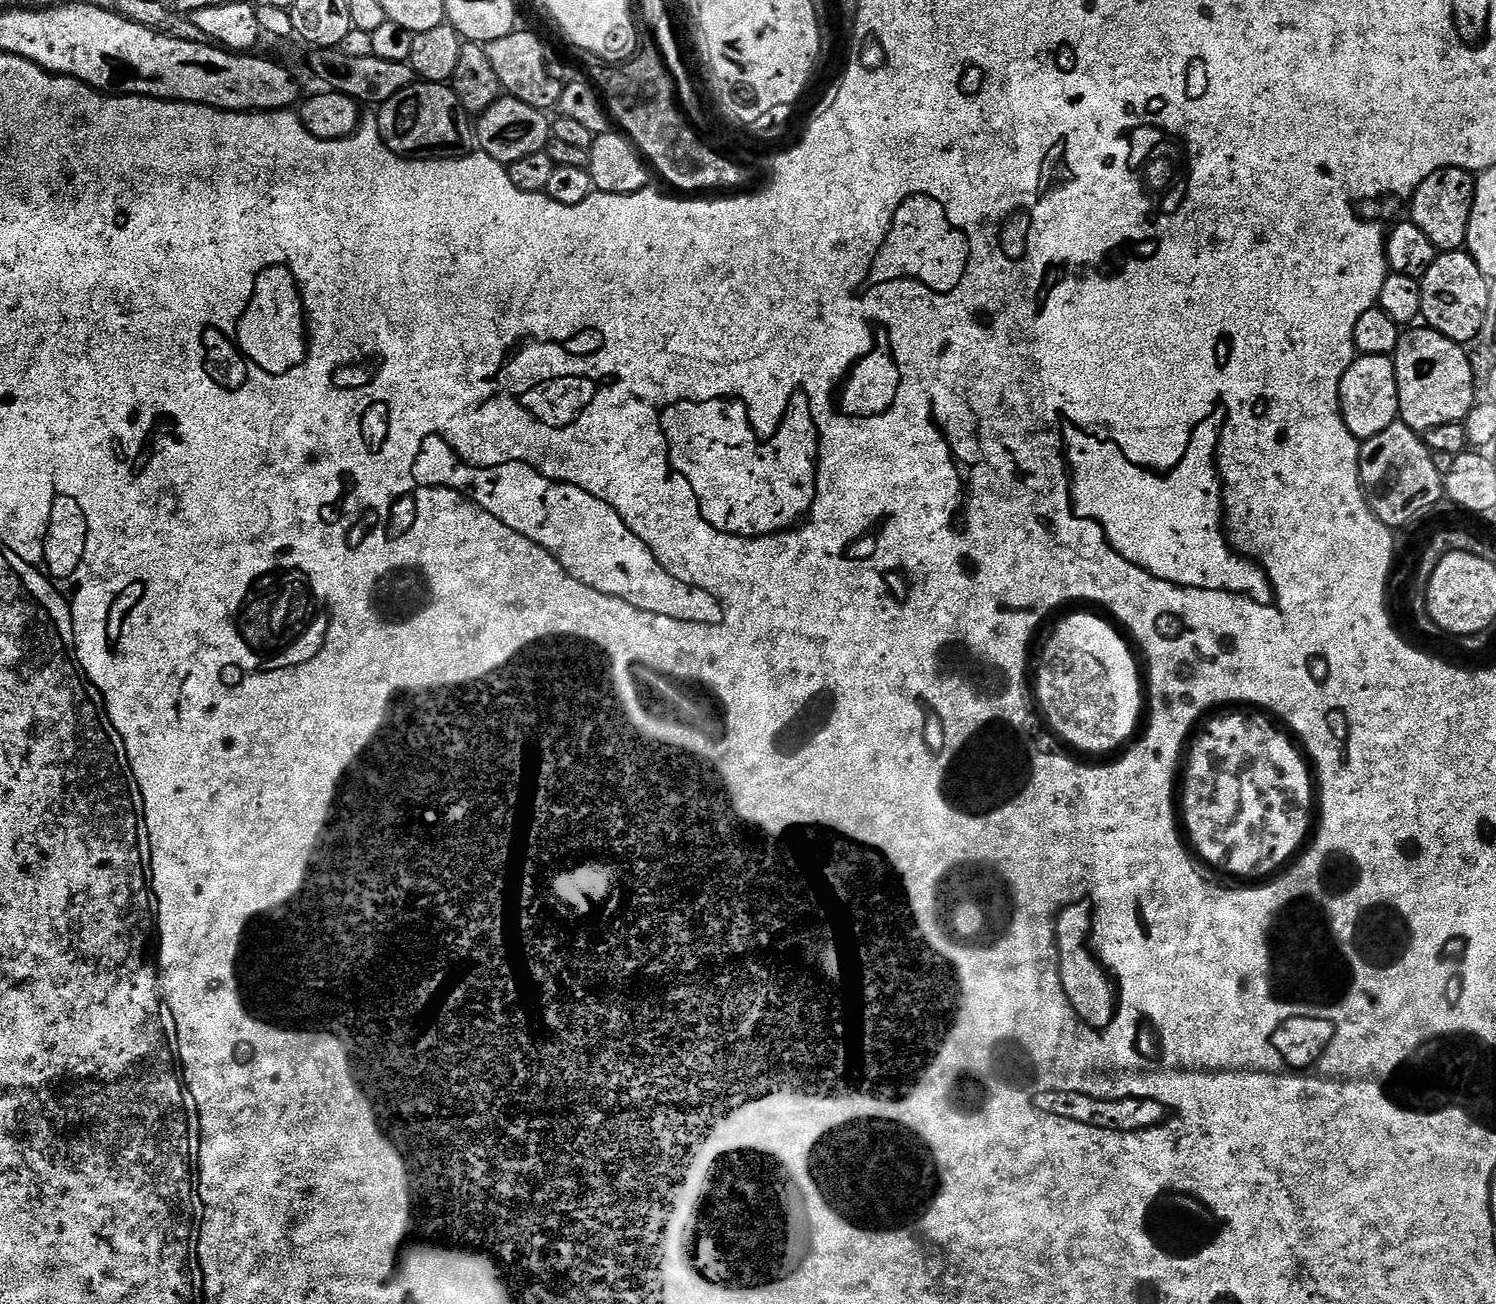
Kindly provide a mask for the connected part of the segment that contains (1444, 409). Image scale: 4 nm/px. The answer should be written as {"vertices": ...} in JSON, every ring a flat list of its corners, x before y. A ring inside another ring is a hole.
{"vertices":[[1412,326,1400,337,1394,353,1398,378,1399,419,1415,432,1425,433,1446,422,1463,422,1477,403,1476,376,1461,345,1427,326]]}

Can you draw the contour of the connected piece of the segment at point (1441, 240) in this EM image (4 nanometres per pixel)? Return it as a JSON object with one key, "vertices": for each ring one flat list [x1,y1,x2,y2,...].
{"vertices":[[1443,168,1434,174,1430,174,1430,178,1426,178,1420,183,1418,190,1411,198,1411,223,1416,224,1418,230,1422,230,1422,234,1426,234,1426,238,1430,238,1430,242,1434,242,1434,246,1440,252,1461,251,1466,245,1466,226,1470,226,1470,210,1474,202,1475,189,1476,176,1468,172,1465,168]]}

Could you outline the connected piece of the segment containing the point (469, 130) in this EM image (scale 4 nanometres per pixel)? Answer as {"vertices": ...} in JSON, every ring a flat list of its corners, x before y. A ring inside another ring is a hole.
{"vertices":[[417,82,406,90,398,90,394,98,379,105,376,121,386,146,399,156,409,158,467,156,474,144,474,128,470,123,469,113,464,111,448,84]]}

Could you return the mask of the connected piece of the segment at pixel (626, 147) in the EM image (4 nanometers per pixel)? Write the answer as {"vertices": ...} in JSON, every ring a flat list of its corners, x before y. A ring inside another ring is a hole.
{"vertices":[[557,115,555,119,550,124,551,139,558,142,566,142,582,150,588,150,587,170,595,191,629,196,635,192,645,191,649,187,649,165,644,157,641,156,639,148,623,132,609,130,594,135,590,130,586,130,586,126,582,126,579,122,574,122,574,118]]}

